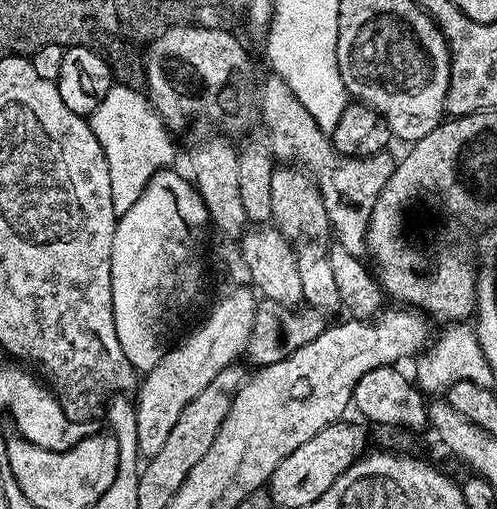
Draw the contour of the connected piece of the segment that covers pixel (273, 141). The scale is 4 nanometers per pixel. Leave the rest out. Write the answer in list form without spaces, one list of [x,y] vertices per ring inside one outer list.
[[[168,27],[161,35],[155,37],[144,48],[145,59],[143,55],[143,87],[147,92],[147,98],[153,104],[157,114],[165,121],[165,126],[172,129],[174,132],[181,131],[188,125],[192,119],[202,119],[205,123],[214,123],[214,128],[220,129],[222,132],[227,131],[245,131],[253,122],[256,121],[257,115],[261,118],[261,123],[265,126],[263,132],[264,138],[267,140],[269,149],[272,152],[274,160],[280,161],[285,165],[300,165],[308,174],[313,176],[313,182],[317,184],[317,188],[321,190],[323,197],[323,205],[327,209],[327,217],[329,218],[329,225],[331,228],[332,236],[343,245],[343,249],[347,249],[347,253],[355,253],[356,255],[364,256],[366,254],[365,238],[367,237],[367,229],[371,221],[372,210],[375,209],[375,201],[379,197],[379,193],[383,193],[383,187],[387,185],[387,181],[393,173],[395,166],[394,156],[389,156],[388,150],[380,151],[378,155],[368,155],[362,159],[352,159],[350,155],[340,155],[339,152],[333,147],[333,140],[323,129],[319,129],[319,125],[315,125],[315,117],[311,117],[311,113],[307,113],[307,109],[303,109],[303,105],[293,93],[291,89],[283,82],[277,75],[269,73],[266,74],[265,83],[261,83],[257,87],[257,83],[253,80],[253,59],[249,56],[249,51],[232,35],[228,29],[217,28],[203,28],[203,27]]]

